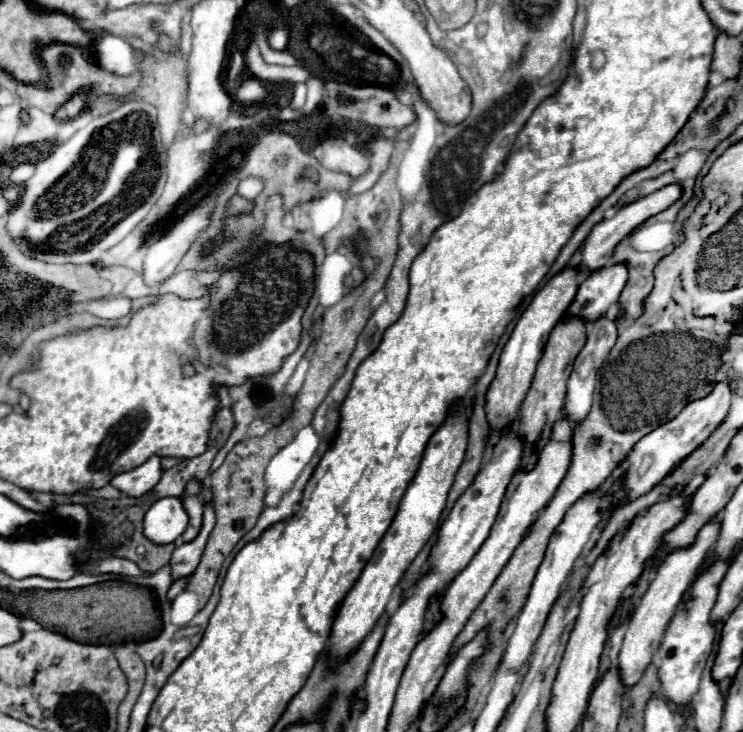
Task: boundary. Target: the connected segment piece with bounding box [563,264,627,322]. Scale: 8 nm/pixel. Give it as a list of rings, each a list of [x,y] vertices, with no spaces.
[[[613,264],[591,272],[579,284],[577,296],[567,308],[563,318],[577,316],[585,322],[593,322],[607,314],[607,310],[619,300],[619,294],[627,282],[627,268]]]

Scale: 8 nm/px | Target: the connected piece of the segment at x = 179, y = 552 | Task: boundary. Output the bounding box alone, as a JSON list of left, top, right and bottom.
[171,504,215,580]

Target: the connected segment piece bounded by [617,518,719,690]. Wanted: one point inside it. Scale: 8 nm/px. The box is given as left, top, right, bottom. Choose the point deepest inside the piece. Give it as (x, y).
(647, 625)

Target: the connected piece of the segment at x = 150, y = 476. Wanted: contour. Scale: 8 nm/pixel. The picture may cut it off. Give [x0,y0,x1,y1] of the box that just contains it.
[111,456,163,498]

